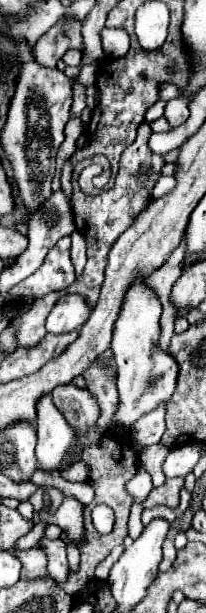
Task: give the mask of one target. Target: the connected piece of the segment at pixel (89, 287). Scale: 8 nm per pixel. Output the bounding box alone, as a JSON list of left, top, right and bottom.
[72,123,165,309]

